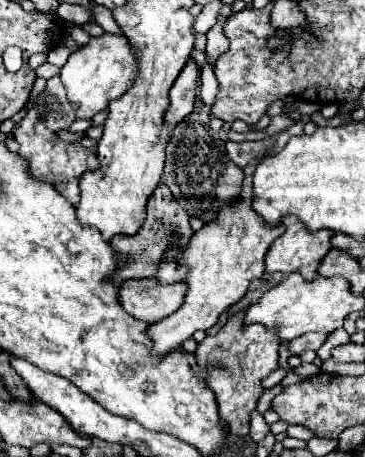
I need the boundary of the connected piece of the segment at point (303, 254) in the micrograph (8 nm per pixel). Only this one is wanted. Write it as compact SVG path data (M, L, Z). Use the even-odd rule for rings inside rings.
M286 216L282 218L286 232L282 236L278 236L268 254L266 254L266 272L274 274L274 272L282 272L284 276L288 276L290 272L300 272L304 276L304 280L312 280L318 274L318 266L324 258L324 254L332 248L330 238L334 236L332 230L318 230L318 232L308 232L306 226L302 226L302 222L298 222L298 218L294 216Z

